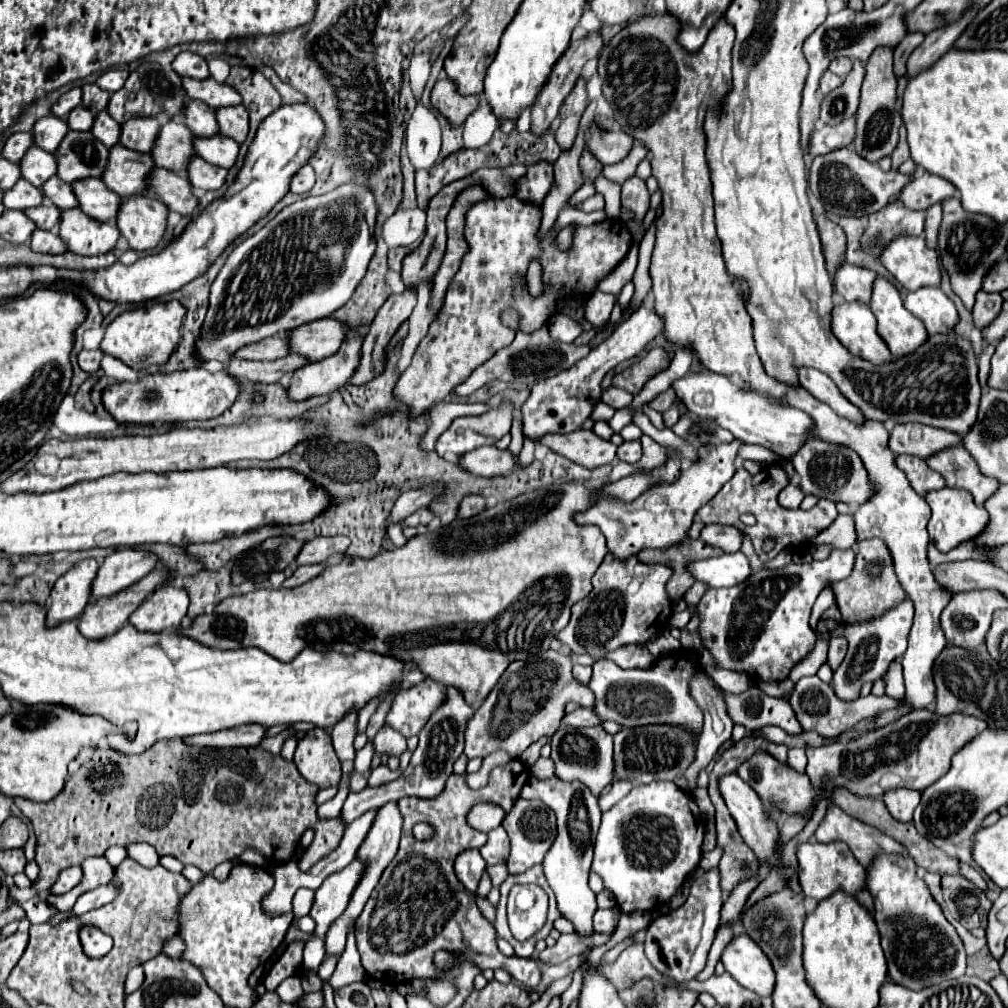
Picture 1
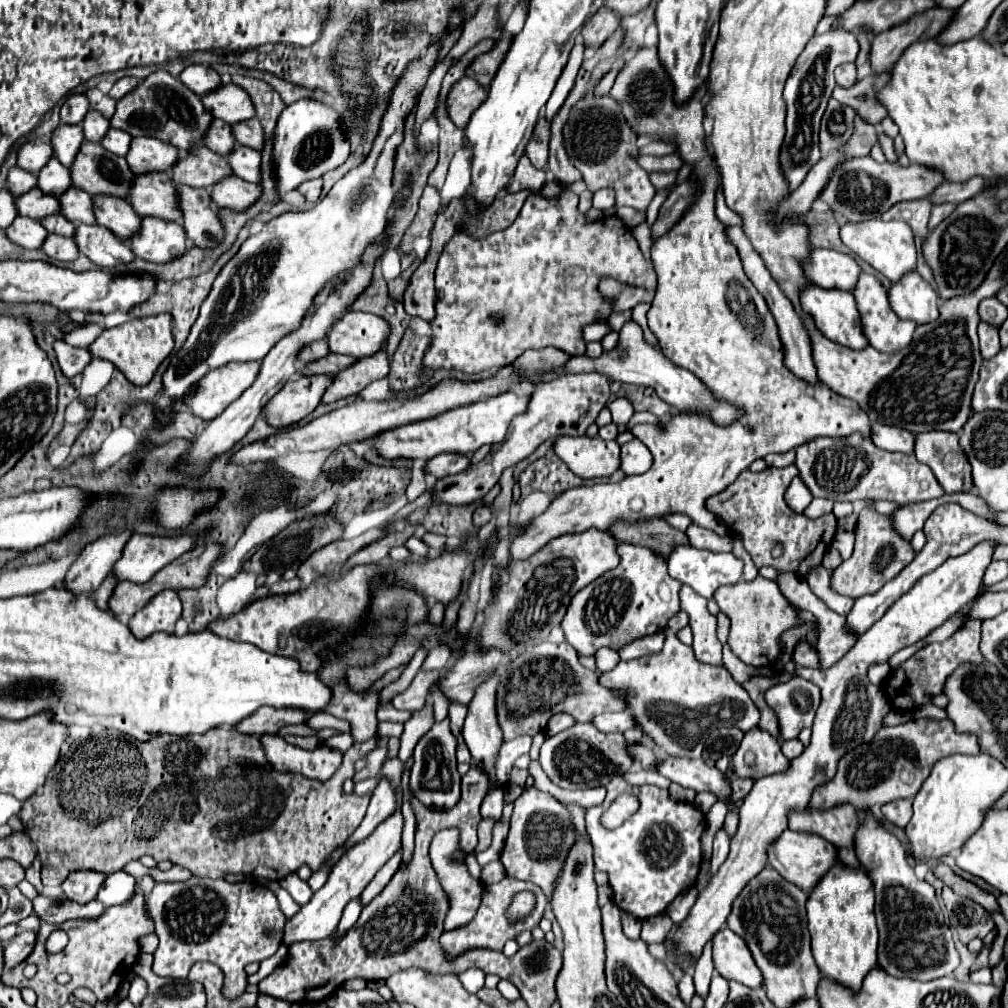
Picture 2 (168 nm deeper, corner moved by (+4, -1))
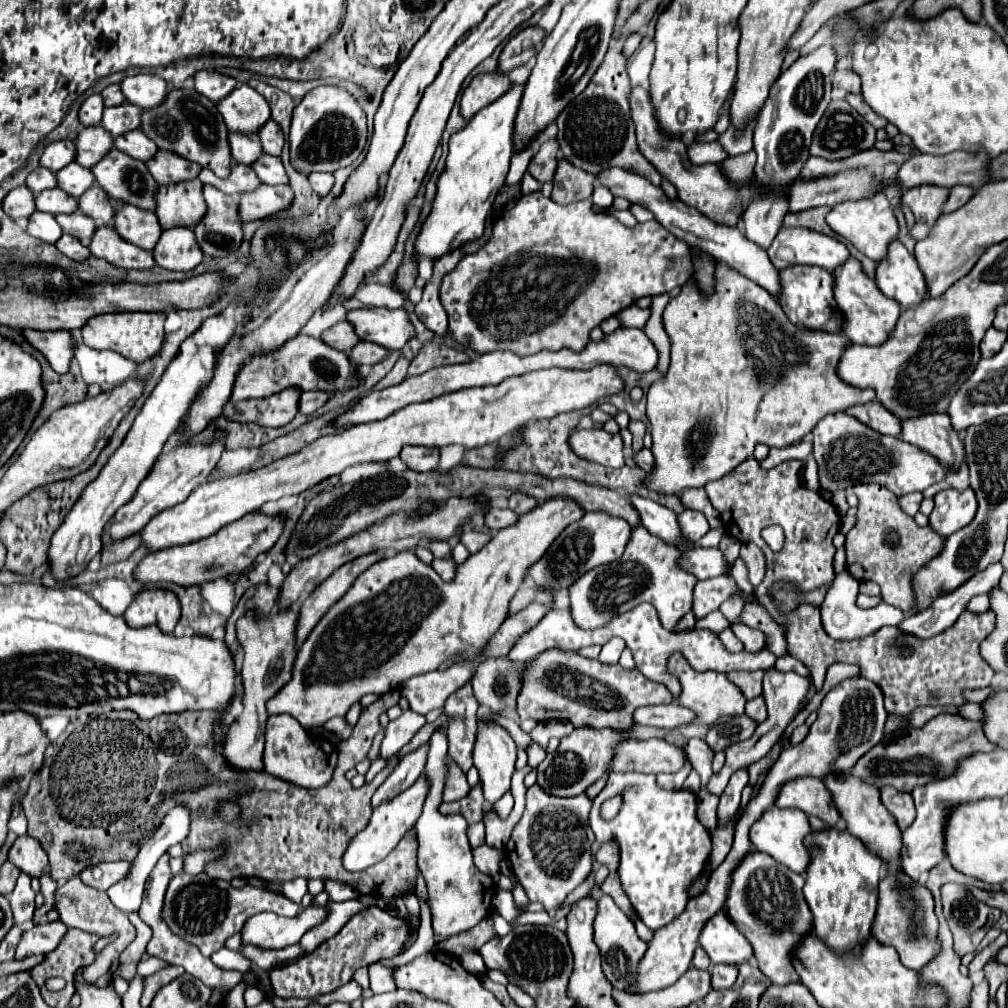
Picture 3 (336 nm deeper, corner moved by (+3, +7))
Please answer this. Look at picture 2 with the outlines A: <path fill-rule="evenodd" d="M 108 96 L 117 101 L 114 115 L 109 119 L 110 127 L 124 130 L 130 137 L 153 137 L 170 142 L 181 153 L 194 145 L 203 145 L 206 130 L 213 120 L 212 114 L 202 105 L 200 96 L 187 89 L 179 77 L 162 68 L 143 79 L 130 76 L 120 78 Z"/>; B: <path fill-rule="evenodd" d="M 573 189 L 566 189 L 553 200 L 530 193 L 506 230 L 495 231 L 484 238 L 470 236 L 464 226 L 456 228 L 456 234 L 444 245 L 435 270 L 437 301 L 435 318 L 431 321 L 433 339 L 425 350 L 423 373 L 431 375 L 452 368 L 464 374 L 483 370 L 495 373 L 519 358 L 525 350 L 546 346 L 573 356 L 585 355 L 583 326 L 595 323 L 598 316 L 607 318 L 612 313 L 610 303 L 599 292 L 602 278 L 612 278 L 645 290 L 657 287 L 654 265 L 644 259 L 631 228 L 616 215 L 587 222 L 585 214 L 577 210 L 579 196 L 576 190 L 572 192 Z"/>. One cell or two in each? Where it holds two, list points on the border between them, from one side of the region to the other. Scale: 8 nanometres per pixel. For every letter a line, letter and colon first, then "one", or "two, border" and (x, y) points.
A: two, border (139, 79), (135, 88), (128, 91), (117, 101)
B: one

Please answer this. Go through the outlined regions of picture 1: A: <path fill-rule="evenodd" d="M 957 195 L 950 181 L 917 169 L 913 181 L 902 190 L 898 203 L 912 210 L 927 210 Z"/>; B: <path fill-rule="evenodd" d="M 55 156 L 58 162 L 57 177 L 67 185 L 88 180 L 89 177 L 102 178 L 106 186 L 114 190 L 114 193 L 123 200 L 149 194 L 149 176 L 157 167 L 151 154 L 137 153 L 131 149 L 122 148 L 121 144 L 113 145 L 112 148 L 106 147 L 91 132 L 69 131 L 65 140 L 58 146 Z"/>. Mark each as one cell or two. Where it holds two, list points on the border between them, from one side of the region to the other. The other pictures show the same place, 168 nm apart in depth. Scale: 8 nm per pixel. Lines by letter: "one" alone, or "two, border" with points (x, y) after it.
A: one
B: two, border (110, 148), (108, 165), (102, 178)

